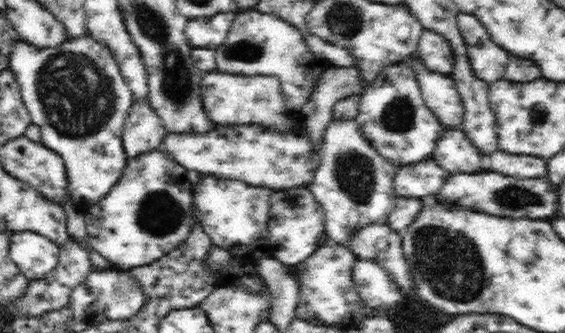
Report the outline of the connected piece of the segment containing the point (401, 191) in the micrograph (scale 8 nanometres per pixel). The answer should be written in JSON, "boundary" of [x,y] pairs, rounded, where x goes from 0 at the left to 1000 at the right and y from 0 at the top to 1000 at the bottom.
{"boundary":[[[766,474],[708,495],[696,523],[696,580],[703,592],[747,595],[779,577],[796,523]]]}

